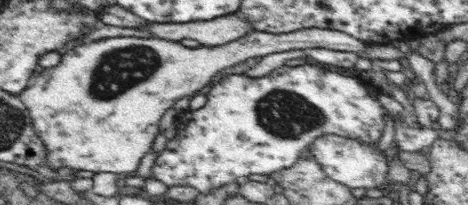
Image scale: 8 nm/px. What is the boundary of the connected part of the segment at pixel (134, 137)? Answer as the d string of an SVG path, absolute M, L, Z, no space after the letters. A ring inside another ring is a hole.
M307 28L289 32L289 34L270 34L256 31L244 38L227 42L221 46L203 46L189 48L180 42L159 40L159 38L103 38L88 44L81 43L71 49L61 51L60 62L51 68L42 68L29 85L19 94L33 123L33 131L39 135L47 147L47 167L56 169L91 170L91 172L115 172L130 174L137 171L141 158L151 150L153 141L160 131L160 120L167 110L185 96L194 96L204 86L210 86L210 80L220 70L239 64L250 58L262 58L273 52L285 50L305 50L305 48L329 48L341 52L355 52L371 60L387 60L396 64L396 60L405 56L393 45L375 45L363 42L353 36L333 30Z

